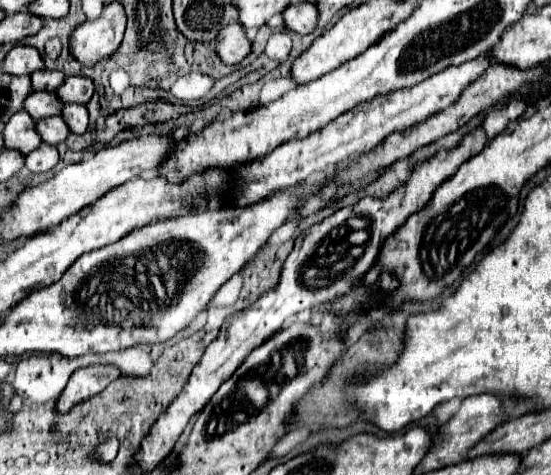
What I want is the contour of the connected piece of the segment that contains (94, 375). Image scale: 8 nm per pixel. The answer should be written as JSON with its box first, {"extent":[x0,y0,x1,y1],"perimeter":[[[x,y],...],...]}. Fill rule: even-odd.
{"extent":[56,365,120,413],"perimeter":[[[88,365],[80,367],[68,379],[66,389],[56,401],[56,413],[68,413],[76,403],[86,401],[92,395],[98,395],[120,375],[116,365]]]}

